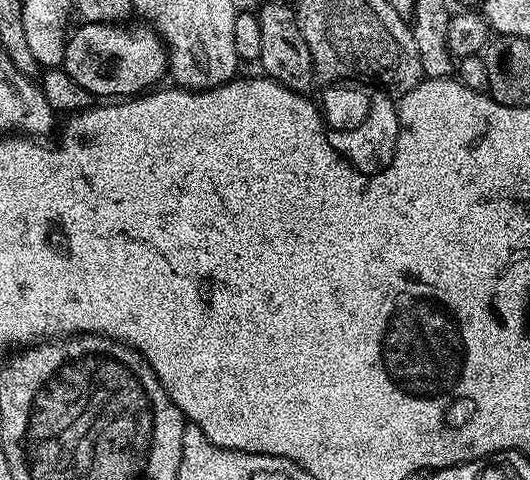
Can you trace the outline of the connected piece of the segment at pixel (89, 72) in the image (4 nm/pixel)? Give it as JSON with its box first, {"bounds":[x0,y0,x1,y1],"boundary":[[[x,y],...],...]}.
{"bounds":[61,22,168,97],"boundary":[[[83,22],[82,27],[75,26],[73,28],[72,34],[66,40],[66,50],[62,56],[61,66],[64,68],[66,75],[72,80],[76,85],[80,85],[82,90],[87,91],[89,95],[95,97],[101,97],[101,95],[110,95],[106,97],[134,97],[139,93],[146,93],[155,86],[154,83],[157,81],[161,75],[165,76],[168,71],[168,52],[165,43],[162,42],[158,37],[158,32],[151,29],[149,26],[143,25],[143,27],[134,27],[129,31],[128,28],[122,27],[126,25],[115,25],[113,23],[87,23]]]}

